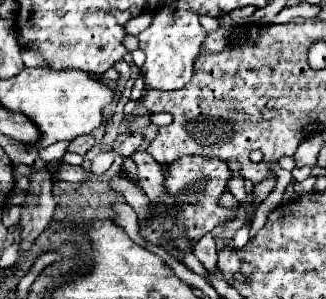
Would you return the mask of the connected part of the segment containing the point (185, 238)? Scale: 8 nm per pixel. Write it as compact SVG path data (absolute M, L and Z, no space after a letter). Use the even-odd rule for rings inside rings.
M182 156L166 168L166 180L164 188L170 196L174 196L174 204L166 206L164 202L150 202L150 214L148 220L140 224L140 234L146 242L154 246L166 248L176 260L182 262L182 256L192 252L194 242L198 242L204 234L208 234L212 228L234 220L238 216L238 208L222 208L218 204L220 196L226 190L226 182L232 178L232 172L228 170L224 160L208 158L208 156Z

